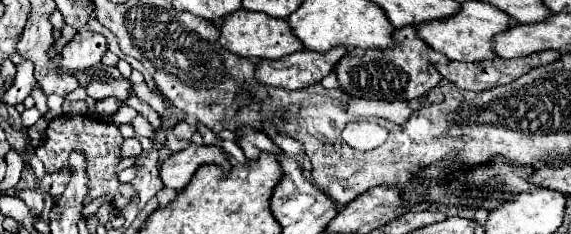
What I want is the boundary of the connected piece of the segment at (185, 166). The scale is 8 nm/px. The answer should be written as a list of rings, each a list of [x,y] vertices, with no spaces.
[[[190,144],[186,150],[170,154],[160,164],[160,180],[166,188],[182,190],[190,182],[190,178],[198,170],[198,166],[206,164],[206,162],[214,162],[214,164],[222,166],[226,172],[230,170],[230,160],[218,146]]]

